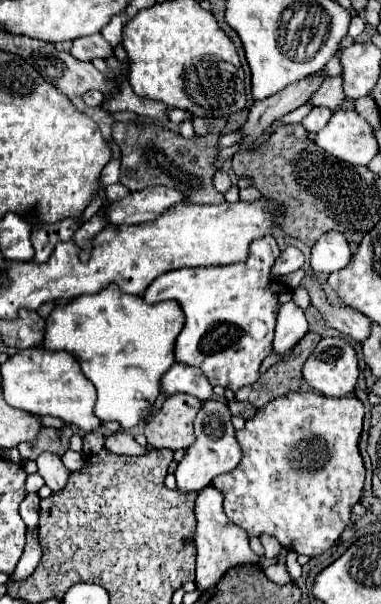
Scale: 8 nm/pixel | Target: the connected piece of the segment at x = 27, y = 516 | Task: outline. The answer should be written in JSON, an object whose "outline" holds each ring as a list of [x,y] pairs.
{"outline":[[[29,493],[29,495],[23,499],[23,503],[21,503],[21,507],[19,507],[19,513],[21,513],[21,517],[25,519],[27,529],[29,529],[29,531],[35,529],[37,523],[39,523],[39,495],[37,495],[37,493]]]}

